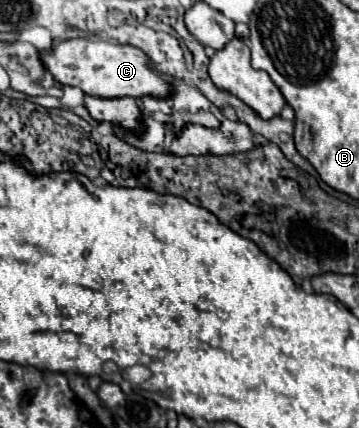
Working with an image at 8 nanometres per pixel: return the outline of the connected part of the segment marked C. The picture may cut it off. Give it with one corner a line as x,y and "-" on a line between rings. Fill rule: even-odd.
85,38
55,42
47,52
41,52
41,62
53,74
55,82
63,86
77,86
85,94
97,98
119,98
119,96
167,96
171,84
161,80
147,56
133,46
115,46
113,42
87,42

